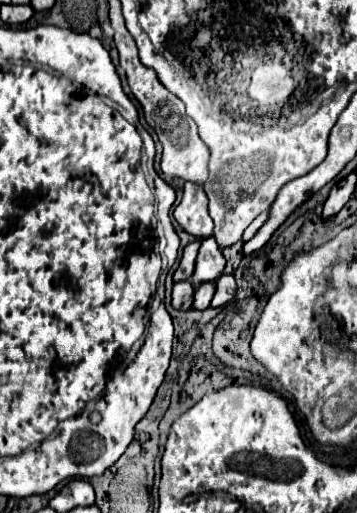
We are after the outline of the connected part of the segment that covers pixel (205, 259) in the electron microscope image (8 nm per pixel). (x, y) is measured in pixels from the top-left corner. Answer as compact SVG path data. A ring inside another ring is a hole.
M214 238L202 240L198 258L196 258L196 268L192 274L192 284L204 284L204 282L214 282L218 276L222 276L222 270L226 266L226 260L222 252L218 250L218 244Z

